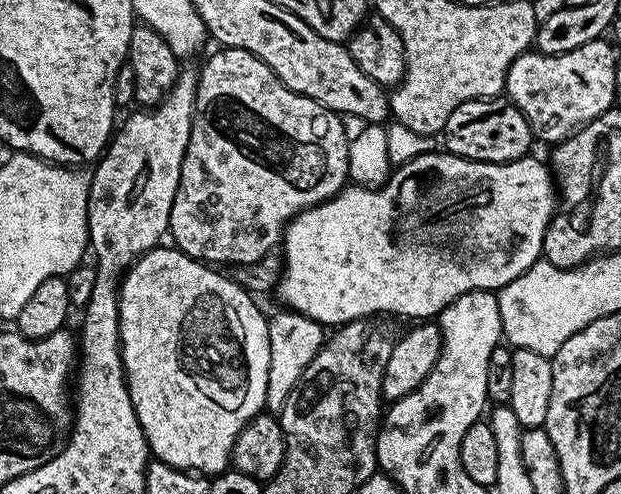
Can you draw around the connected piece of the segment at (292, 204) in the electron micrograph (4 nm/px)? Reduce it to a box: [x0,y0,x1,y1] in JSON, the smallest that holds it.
[168,47,350,266]

